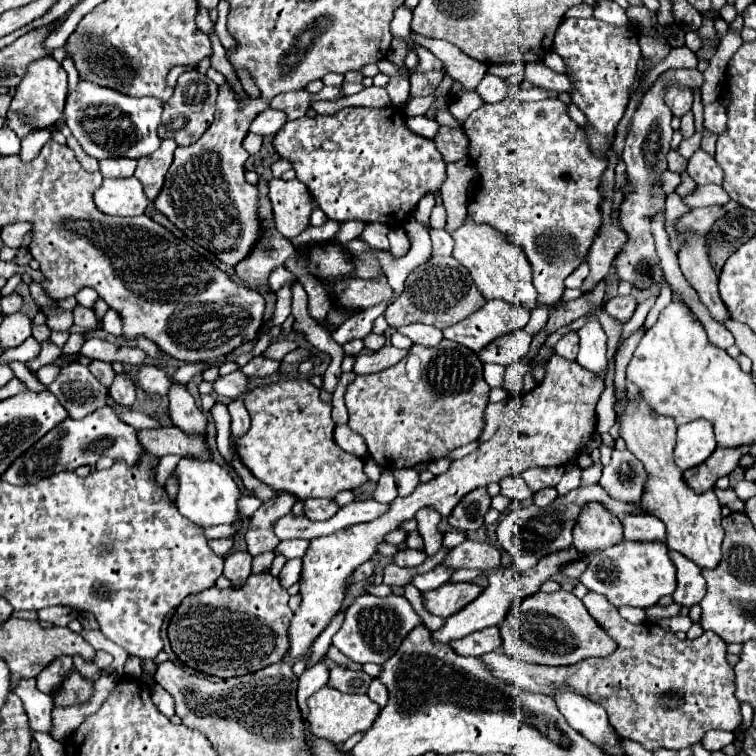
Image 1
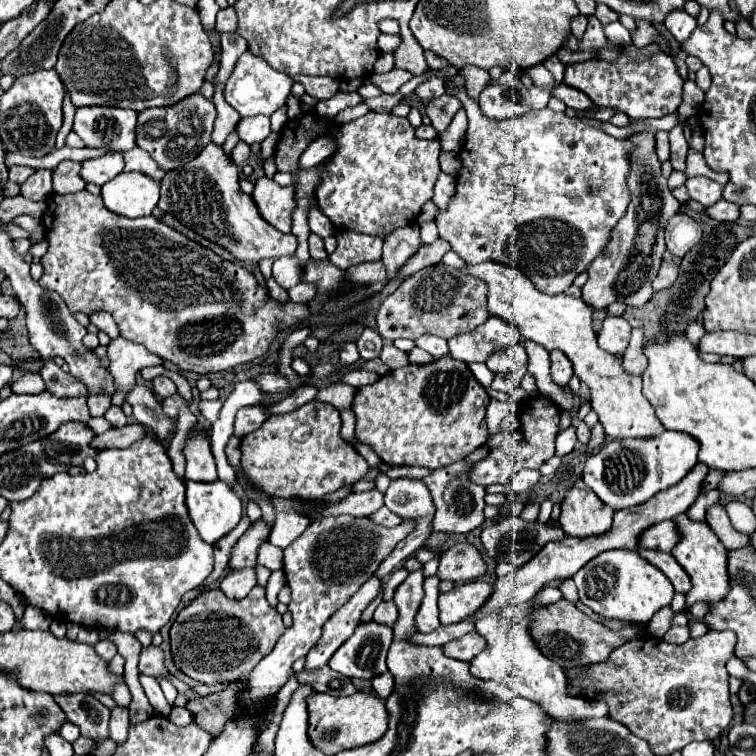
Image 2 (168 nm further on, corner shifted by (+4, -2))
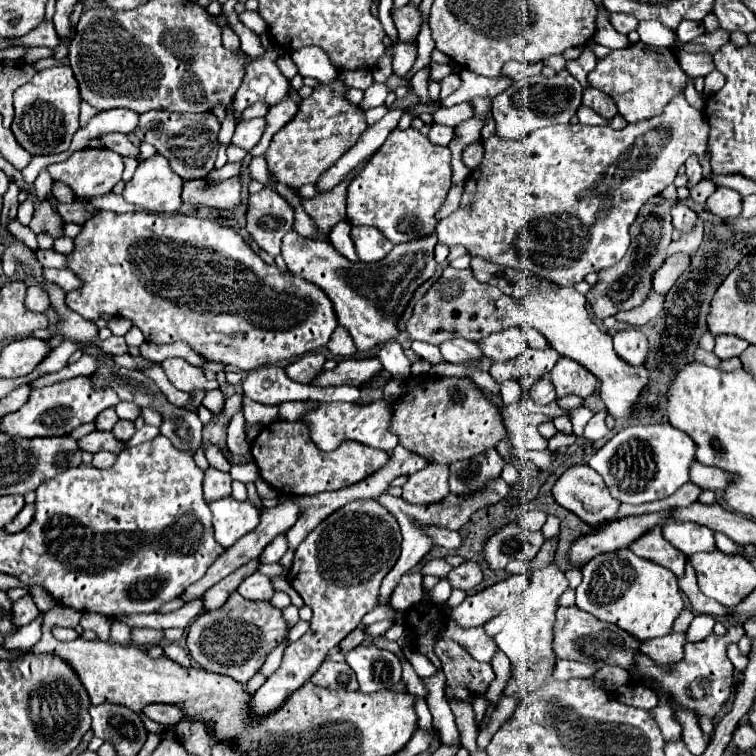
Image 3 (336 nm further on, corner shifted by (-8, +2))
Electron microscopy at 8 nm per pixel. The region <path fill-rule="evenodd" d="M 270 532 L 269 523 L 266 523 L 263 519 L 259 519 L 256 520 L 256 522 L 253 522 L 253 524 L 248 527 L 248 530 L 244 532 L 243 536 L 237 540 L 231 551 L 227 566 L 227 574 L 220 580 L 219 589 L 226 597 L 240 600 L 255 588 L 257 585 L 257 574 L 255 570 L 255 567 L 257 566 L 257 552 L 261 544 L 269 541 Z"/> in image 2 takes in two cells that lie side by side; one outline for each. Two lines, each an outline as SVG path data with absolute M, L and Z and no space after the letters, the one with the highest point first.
M259 519L253 522L232 548L227 571L238 571L257 566L257 552L260 545L269 541L269 523Z
M244 568L238 571L227 571L220 580L220 591L231 599L240 600L247 596L257 585L255 568Z

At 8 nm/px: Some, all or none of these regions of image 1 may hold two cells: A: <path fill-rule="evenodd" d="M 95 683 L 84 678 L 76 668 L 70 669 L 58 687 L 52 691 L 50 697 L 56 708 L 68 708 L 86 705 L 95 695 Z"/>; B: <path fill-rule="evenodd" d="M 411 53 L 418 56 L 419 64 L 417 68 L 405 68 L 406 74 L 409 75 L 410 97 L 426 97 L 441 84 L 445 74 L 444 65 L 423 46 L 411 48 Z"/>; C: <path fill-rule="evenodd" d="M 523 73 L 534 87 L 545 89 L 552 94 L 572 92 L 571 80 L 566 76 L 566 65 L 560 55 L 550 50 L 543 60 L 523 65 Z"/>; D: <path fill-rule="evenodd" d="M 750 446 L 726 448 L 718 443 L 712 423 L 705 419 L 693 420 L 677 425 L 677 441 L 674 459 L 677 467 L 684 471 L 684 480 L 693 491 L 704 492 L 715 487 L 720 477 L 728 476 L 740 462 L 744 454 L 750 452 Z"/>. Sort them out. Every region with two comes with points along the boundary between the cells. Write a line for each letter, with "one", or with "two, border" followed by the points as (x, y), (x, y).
A: one
B: two, border (443, 71), (433, 68), (412, 72), (409, 75)
C: two, border (543, 60), (543, 63), (553, 70), (564, 73)
D: two, border (718, 443), (703, 462), (693, 467), (688, 467), (684, 471)

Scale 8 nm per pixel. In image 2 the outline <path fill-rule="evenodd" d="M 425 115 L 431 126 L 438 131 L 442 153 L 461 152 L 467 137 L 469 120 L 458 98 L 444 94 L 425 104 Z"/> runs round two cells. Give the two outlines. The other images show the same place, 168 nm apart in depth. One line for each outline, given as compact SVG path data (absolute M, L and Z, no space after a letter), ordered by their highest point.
M444 94L438 98L431 99L425 104L425 115L431 120L431 126L440 133L446 130L452 122L456 112L460 110L462 103L458 98Z
M461 107L452 122L448 125L446 130L440 131L437 136L440 142L440 151L442 153L448 152L461 152L461 147L464 147L465 139L467 137L467 128L469 120L466 115L466 111Z

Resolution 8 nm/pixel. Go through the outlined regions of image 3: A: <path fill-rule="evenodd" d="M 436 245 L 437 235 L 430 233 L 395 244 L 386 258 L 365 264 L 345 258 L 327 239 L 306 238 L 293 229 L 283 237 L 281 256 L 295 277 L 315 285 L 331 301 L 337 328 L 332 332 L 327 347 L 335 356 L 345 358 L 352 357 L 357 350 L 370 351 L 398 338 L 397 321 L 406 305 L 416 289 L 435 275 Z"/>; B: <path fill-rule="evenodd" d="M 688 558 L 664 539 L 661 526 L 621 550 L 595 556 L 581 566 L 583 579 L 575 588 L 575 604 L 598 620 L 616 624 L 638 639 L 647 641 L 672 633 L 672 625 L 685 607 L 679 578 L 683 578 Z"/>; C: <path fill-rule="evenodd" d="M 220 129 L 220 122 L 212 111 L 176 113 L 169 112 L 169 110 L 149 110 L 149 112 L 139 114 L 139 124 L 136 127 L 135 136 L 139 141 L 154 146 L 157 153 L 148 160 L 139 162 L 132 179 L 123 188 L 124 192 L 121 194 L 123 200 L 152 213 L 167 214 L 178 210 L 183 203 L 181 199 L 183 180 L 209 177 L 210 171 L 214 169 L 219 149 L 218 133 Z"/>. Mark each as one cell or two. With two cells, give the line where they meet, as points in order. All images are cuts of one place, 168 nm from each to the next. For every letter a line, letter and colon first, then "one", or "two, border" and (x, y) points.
A: two, border (337, 327), (340, 326), (347, 331), (357, 349)
B: two, border (628, 549), (631, 549), (641, 557), (667, 567), (679, 577)
C: two, border (156, 153), (159, 153), (167, 161), (169, 167), (182, 181)

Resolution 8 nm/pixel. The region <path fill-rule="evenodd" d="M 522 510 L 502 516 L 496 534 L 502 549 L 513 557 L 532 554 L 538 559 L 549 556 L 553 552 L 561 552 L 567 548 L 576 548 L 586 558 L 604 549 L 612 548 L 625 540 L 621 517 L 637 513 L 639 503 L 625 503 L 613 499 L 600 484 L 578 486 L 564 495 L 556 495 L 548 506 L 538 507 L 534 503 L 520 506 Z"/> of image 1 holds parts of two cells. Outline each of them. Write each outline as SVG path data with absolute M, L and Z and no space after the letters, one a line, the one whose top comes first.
M600 484L581 485L564 495L556 495L554 501L548 506L538 507L529 502L529 504L520 506L522 510L516 510L516 512L510 510L507 516L502 516L502 519L498 521L499 526L497 526L496 534L499 544L504 551L508 552L508 555L515 558L532 554L538 559L543 559L544 556L549 556L553 552L561 552L573 547L573 529L577 516L591 502L603 504L611 514L620 518L623 515L637 513L639 509L639 503L625 503L625 501L613 499L613 496L605 492L605 488Z
M591 502L577 516L577 521L573 529L573 548L576 548L576 551L581 552L586 558L603 552L604 549L612 548L612 546L616 546L622 540L625 540L625 538L620 517L611 514L603 504Z

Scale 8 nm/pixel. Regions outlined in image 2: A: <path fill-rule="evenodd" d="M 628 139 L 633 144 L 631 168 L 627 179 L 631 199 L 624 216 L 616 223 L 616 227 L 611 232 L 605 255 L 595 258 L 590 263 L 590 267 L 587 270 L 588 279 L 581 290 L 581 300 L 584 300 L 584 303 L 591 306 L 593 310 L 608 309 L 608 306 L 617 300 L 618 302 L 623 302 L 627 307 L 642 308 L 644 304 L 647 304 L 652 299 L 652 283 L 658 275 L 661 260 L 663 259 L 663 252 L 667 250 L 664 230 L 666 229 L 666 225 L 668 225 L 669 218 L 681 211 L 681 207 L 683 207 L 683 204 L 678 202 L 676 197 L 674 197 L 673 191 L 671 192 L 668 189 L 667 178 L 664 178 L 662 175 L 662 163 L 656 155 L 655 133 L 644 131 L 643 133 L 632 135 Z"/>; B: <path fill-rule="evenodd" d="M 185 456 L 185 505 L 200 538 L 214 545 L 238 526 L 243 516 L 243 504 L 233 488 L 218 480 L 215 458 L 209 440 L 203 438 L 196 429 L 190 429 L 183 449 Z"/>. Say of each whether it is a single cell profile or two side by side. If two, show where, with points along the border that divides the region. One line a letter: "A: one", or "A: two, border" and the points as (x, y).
A: one
B: two, border (217, 479), (211, 482), (186, 480)

